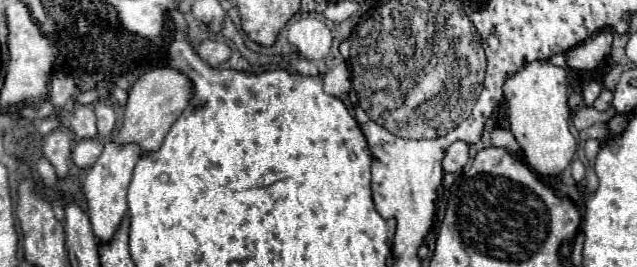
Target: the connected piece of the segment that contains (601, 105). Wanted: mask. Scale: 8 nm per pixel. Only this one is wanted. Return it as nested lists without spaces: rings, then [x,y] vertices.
[[[603,89],[601,95],[597,97],[597,101],[593,103],[593,109],[597,111],[607,111],[611,107],[611,101],[613,101],[613,93],[609,89]]]

